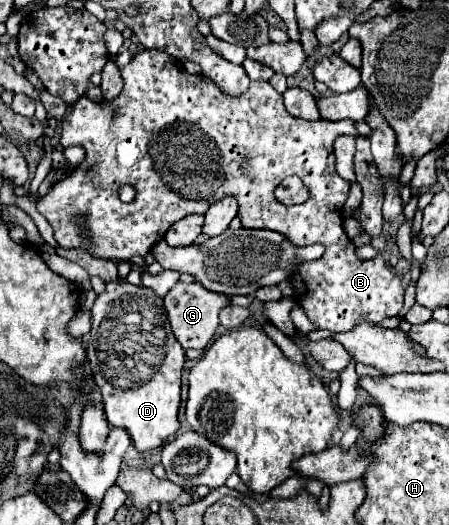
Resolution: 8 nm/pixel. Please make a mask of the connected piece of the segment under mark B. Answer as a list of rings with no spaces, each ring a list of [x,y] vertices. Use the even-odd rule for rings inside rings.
[[[149,49],[139,51],[139,53],[131,59],[131,63],[127,63],[127,65],[121,69],[121,75],[123,75],[125,87],[123,87],[121,95],[119,95],[115,101],[111,101],[111,103],[95,103],[95,101],[91,101],[91,99],[87,99],[87,97],[83,95],[83,97],[79,97],[79,99],[71,105],[69,113],[67,113],[65,119],[61,121],[61,129],[63,129],[63,133],[61,133],[61,143],[63,143],[63,147],[81,145],[81,147],[85,147],[85,151],[87,151],[85,161],[83,161],[77,169],[73,169],[73,173],[67,175],[67,179],[59,181],[59,185],[53,185],[53,187],[49,189],[49,193],[37,201],[37,211],[49,221],[49,225],[53,227],[53,237],[55,237],[55,241],[57,241],[61,247],[67,247],[67,249],[69,249],[69,247],[83,247],[83,249],[87,249],[89,253],[93,253],[95,257],[99,257],[99,259],[111,259],[111,261],[129,261],[133,255],[145,257],[145,255],[147,255],[147,249],[151,249],[151,245],[155,245],[155,241],[159,241],[159,237],[163,237],[163,235],[167,233],[167,229],[169,229],[175,221],[179,221],[179,219],[183,219],[183,217],[187,217],[187,215],[193,215],[193,213],[199,213],[199,215],[201,215],[201,213],[205,213],[215,201],[219,201],[223,195],[233,195],[233,197],[239,201],[239,219],[241,219],[241,225],[243,225],[245,229],[269,229],[269,231],[277,231],[277,233],[281,233],[291,245],[297,245],[297,247],[305,247],[305,245],[311,245],[311,243],[321,243],[321,245],[325,245],[325,253],[323,253],[321,259],[317,259],[317,261],[307,261],[307,263],[299,263],[299,265],[295,267],[293,275],[291,275],[291,283],[293,283],[293,291],[295,291],[295,293],[293,293],[293,299],[305,309],[305,313],[309,315],[309,319],[311,319],[317,327],[321,327],[321,329],[331,329],[331,331],[335,331],[335,333],[345,333],[345,331],[355,329],[357,323],[359,323],[361,319],[379,323],[379,321],[383,321],[383,319],[393,317],[393,315],[399,313],[399,309],[403,307],[403,285],[401,285],[399,275],[393,273],[393,271],[387,267],[387,263],[385,263],[385,259],[383,259],[381,255],[377,255],[377,257],[373,257],[373,259],[359,259],[357,253],[355,253],[353,241],[351,241],[351,239],[347,237],[347,233],[343,231],[343,213],[341,213],[341,209],[343,209],[343,203],[345,203],[345,199],[347,199],[347,195],[349,195],[349,183],[347,183],[345,179],[341,179],[341,177],[337,175],[337,171],[335,171],[333,141],[335,141],[339,135],[359,135],[357,129],[355,129],[355,123],[351,123],[351,121],[347,121],[347,119],[345,119],[345,121],[325,121],[325,119],[319,119],[319,121],[299,121],[297,117],[291,117],[291,115],[285,111],[281,93],[277,93],[267,81],[251,81],[251,87],[249,87],[247,93],[243,93],[243,95],[237,95],[237,97],[225,95],[209,77],[203,77],[203,75],[189,75],[189,73],[183,69],[183,65],[181,65],[179,61],[175,61],[175,57],[171,57],[171,55],[163,53],[163,51],[149,51]],[[287,175],[297,175],[297,177],[303,181],[303,185],[309,189],[309,199],[307,199],[305,203],[293,205],[293,207],[285,207],[285,205],[281,205],[281,203],[275,199],[273,191],[275,191],[275,187],[277,187]],[[121,185],[131,185],[131,187],[135,187],[137,195],[135,195],[133,203],[123,203],[123,201],[119,199],[117,189],[119,189]],[[77,215],[85,215],[85,217],[87,217],[85,229],[87,229],[89,235],[91,235],[91,243],[85,243],[85,241],[83,241],[83,237],[81,237],[81,227],[75,225],[75,217],[77,217]]]

